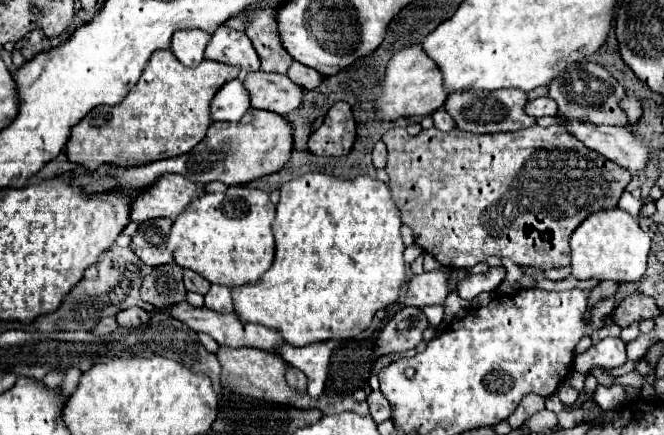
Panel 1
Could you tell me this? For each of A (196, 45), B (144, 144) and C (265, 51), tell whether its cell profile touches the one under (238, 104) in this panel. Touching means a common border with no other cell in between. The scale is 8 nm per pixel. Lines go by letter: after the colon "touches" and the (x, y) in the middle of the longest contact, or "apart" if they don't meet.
A: apart
B: touches (216, 93)
C: apart

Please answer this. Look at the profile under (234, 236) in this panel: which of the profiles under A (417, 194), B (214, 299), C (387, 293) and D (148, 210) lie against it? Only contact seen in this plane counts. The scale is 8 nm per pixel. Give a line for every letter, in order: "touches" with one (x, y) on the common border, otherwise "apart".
A: apart
B: touches (222, 284)
C: touches (273, 257)
D: touches (188, 204)

